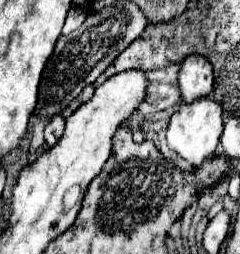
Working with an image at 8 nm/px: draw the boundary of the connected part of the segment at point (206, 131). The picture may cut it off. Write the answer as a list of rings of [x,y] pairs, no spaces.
[[[200,98],[190,104],[180,104],[178,110],[170,118],[168,126],[168,146],[182,156],[192,166],[200,166],[204,160],[212,158],[216,152],[216,146],[222,136],[222,108],[218,102],[210,98]]]

